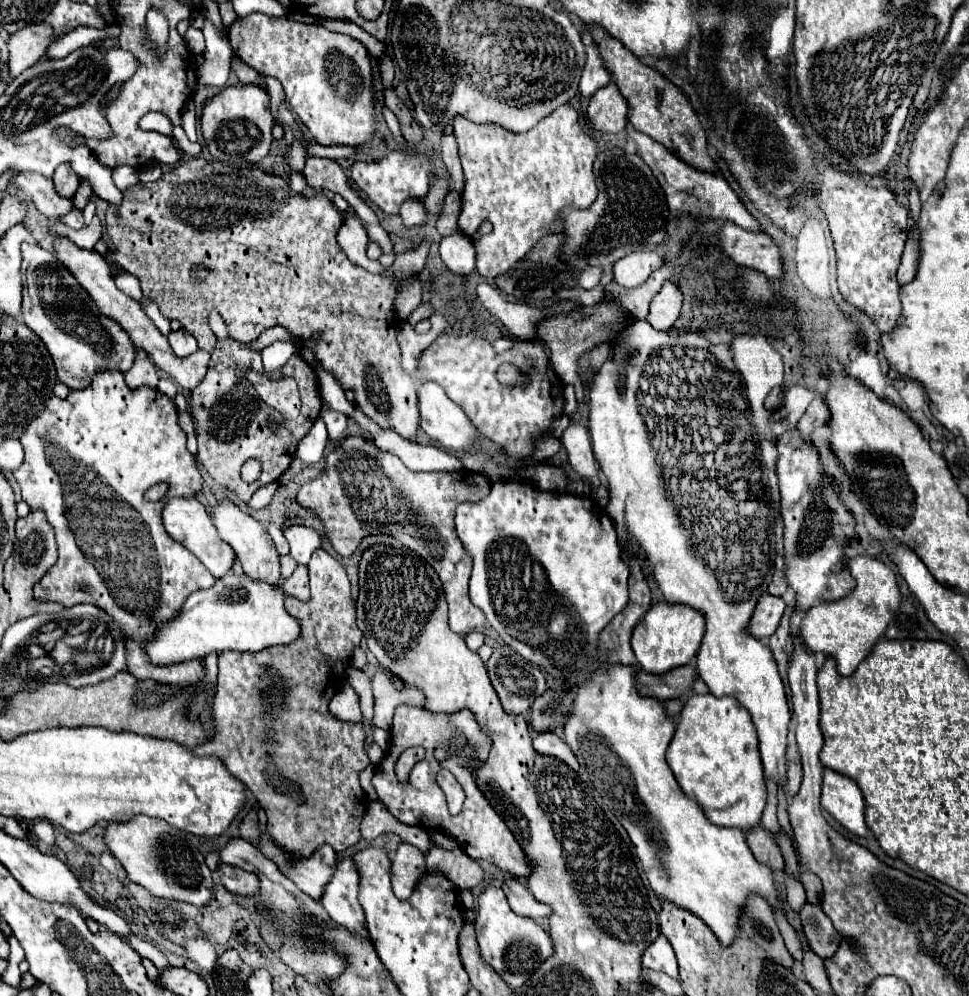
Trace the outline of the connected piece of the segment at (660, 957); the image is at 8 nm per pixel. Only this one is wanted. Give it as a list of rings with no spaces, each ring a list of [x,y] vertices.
[[[659,935],[655,939],[655,943],[651,947],[647,947],[645,955],[643,955],[643,967],[653,969],[653,971],[663,971],[671,977],[679,977],[679,967],[677,967],[677,959],[673,955],[673,949],[669,947],[669,941]]]

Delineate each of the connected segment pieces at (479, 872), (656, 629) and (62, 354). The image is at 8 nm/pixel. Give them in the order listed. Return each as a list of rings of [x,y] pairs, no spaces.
[[[433,845],[427,853],[429,873],[443,873],[459,890],[477,887],[483,881],[483,869],[477,861],[471,861],[461,849],[447,851]]]
[[[661,601],[655,603],[633,629],[631,647],[643,671],[661,675],[675,667],[687,665],[697,655],[703,633],[705,633],[705,617],[701,611],[687,605]]]
[[[23,243],[23,305],[21,305],[21,317],[23,323],[45,343],[45,347],[49,349],[49,355],[53,359],[57,377],[63,385],[67,385],[69,389],[83,389],[89,387],[91,379],[95,373],[101,371],[121,371],[125,373],[127,369],[131,369],[133,361],[135,361],[135,349],[129,343],[129,335],[125,335],[125,331],[121,331],[121,327],[117,327],[117,323],[113,323],[113,319],[105,319],[97,307],[93,307],[93,299],[89,299],[89,295],[85,295],[85,291],[81,291],[81,287],[77,287],[75,279],[69,275],[69,271],[65,271],[61,267],[61,263],[55,261],[55,255],[41,249],[41,247],[33,247]]]

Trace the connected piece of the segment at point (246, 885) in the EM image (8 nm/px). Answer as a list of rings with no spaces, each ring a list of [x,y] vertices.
[[[219,865],[219,879],[225,885],[227,891],[235,893],[235,895],[243,895],[243,897],[251,897],[259,891],[259,881],[257,875],[241,871],[239,867],[233,865]]]

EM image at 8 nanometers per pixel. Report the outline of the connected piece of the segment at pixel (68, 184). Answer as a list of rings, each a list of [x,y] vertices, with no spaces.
[[[61,165],[51,179],[55,183],[57,193],[61,197],[65,197],[65,199],[71,199],[75,195],[77,187],[79,187],[79,177],[77,177],[77,173],[69,165]]]

